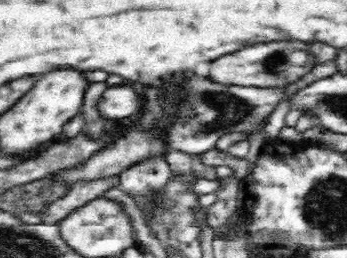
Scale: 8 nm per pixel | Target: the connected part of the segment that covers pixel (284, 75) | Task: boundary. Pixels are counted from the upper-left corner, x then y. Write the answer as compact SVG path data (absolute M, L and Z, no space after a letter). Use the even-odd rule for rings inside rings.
M279 40L279 42L267 42L267 44L257 44L251 48L243 48L235 54L225 54L223 58L217 58L211 62L211 72L208 78L211 81L226 85L235 86L258 86L259 88L273 88L273 86L287 86L307 74L317 64L315 55L310 51L307 44L291 40ZM295 50L306 52L308 60L304 66L291 65L291 54ZM281 62L281 64L279 64Z

